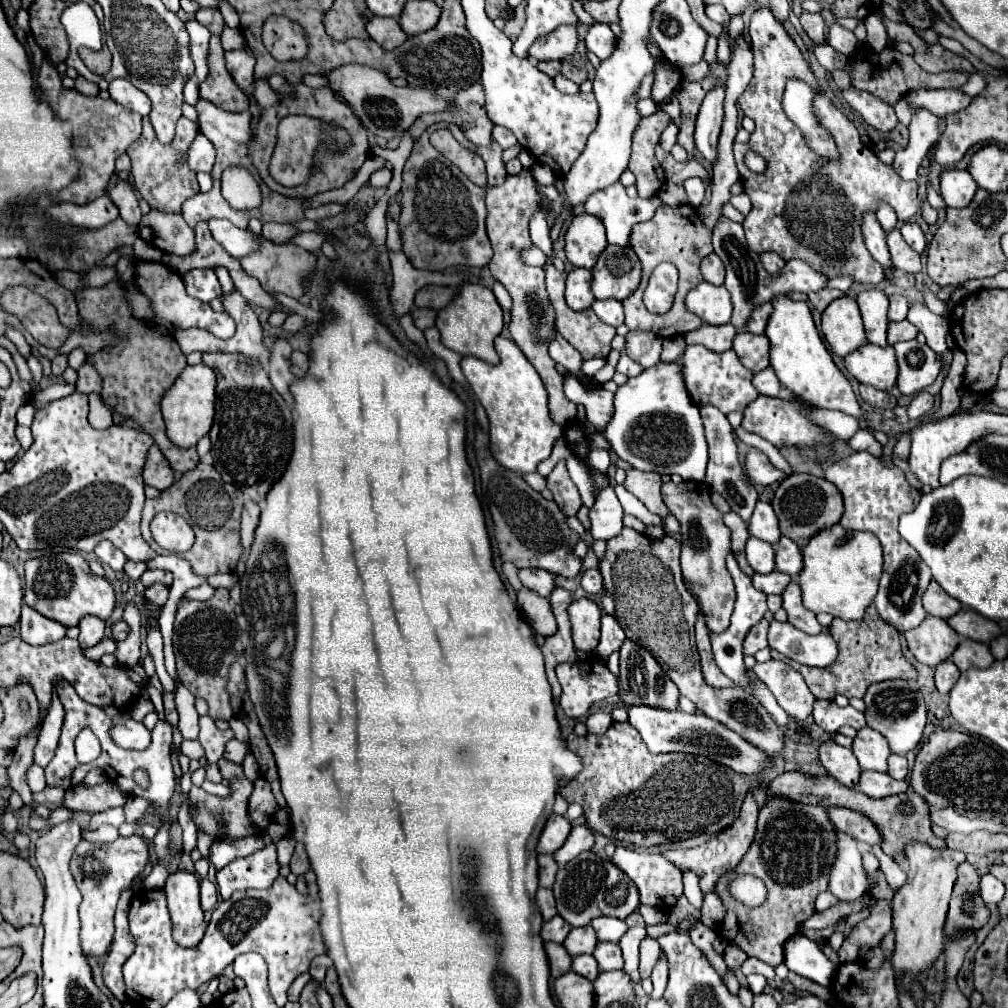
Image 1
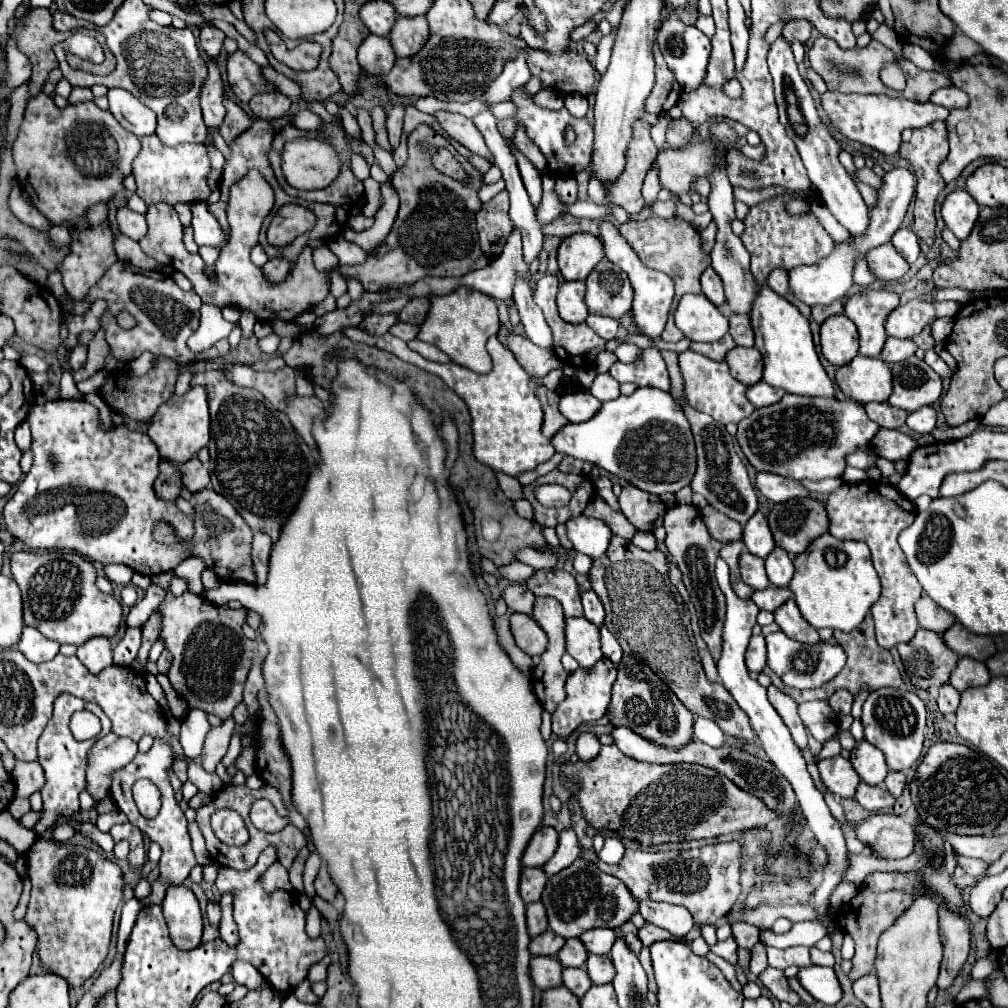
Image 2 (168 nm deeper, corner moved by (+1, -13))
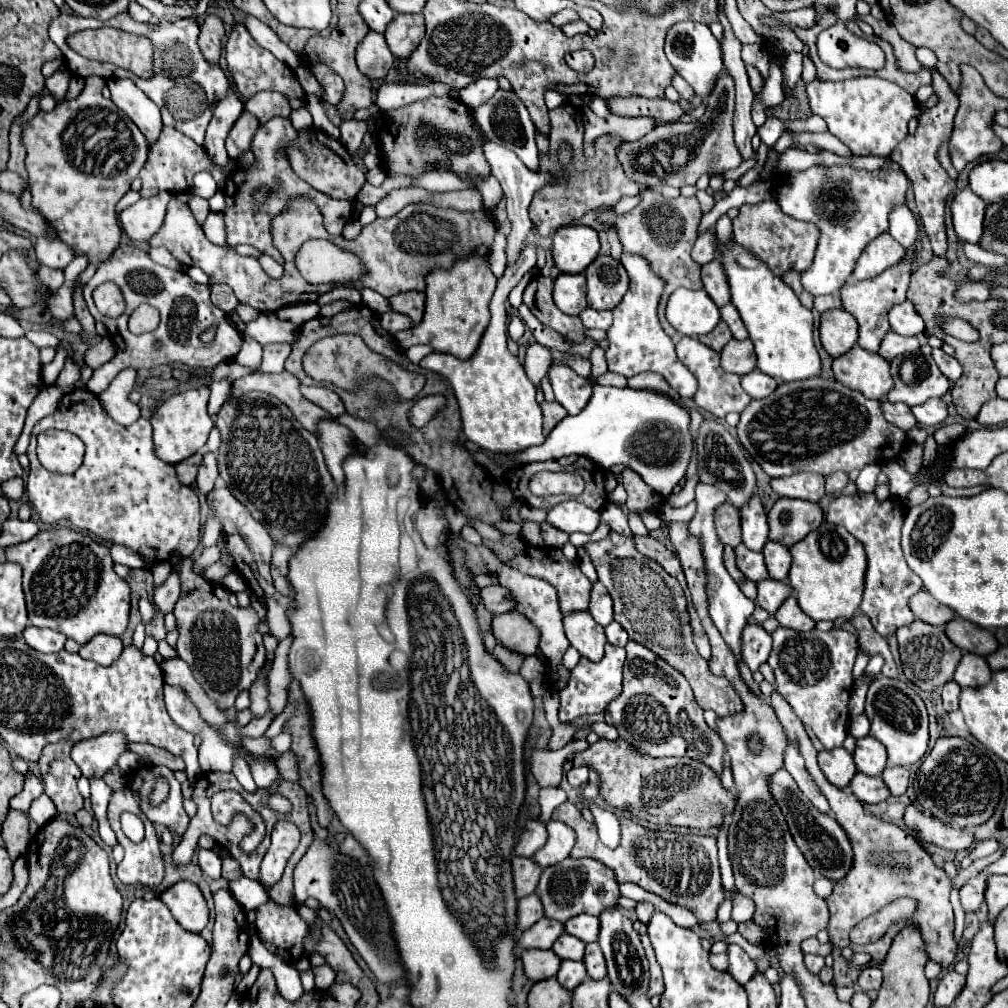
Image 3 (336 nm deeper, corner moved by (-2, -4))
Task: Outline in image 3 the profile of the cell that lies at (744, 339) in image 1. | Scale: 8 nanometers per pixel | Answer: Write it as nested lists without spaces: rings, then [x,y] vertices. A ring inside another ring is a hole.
[[[729,340],[721,350],[721,368],[725,372],[735,372],[739,376],[755,368],[755,350],[751,340]]]

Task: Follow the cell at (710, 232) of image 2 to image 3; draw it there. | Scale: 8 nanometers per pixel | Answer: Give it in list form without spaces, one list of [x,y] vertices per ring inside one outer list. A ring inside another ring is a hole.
[[[707,230],[705,234],[701,234],[701,236],[697,238],[697,242],[695,242],[693,250],[691,250],[691,258],[703,266],[703,264],[711,262],[715,256],[717,256],[715,238],[713,238],[711,230]]]

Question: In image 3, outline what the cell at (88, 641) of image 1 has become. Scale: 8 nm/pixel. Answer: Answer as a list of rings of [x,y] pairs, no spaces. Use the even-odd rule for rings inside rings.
[[[97,634],[85,646],[79,648],[81,658],[93,660],[93,662],[103,664],[103,666],[113,664],[121,652],[123,652],[121,640],[117,636],[105,636],[105,634]]]

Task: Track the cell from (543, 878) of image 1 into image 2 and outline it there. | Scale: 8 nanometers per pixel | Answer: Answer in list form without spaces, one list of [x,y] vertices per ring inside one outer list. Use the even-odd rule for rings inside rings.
[[[524,867],[522,871],[522,879],[520,879],[520,895],[526,903],[534,903],[534,901],[540,901],[540,895],[546,887],[546,881],[548,877],[544,875],[542,869],[528,869]]]

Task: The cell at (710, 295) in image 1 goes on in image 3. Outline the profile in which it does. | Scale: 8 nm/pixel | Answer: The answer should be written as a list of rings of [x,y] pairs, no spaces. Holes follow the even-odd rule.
[[[679,288],[669,296],[665,316],[681,336],[695,338],[711,332],[721,320],[719,308],[705,290],[687,288]]]

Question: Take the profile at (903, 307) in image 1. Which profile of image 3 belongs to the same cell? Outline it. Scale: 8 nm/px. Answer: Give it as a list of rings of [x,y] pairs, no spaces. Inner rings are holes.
[[[909,300],[897,304],[895,310],[889,312],[889,324],[891,324],[891,330],[901,336],[917,336],[925,330],[923,318],[917,314],[917,310]]]

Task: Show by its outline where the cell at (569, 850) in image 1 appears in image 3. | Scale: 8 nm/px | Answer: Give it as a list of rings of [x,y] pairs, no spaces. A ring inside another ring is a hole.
[[[551,820],[547,824],[547,834],[549,834],[547,844],[539,848],[537,854],[533,856],[541,868],[547,868],[551,864],[559,864],[561,860],[565,860],[575,844],[575,832],[563,822]]]

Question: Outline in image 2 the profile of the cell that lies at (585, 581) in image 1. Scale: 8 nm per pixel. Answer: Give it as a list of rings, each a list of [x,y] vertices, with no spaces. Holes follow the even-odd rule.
[[[592,589],[582,593],[582,605],[584,605],[584,617],[588,621],[596,623],[596,625],[602,625],[602,621],[604,621],[604,607],[602,607],[598,595]]]

